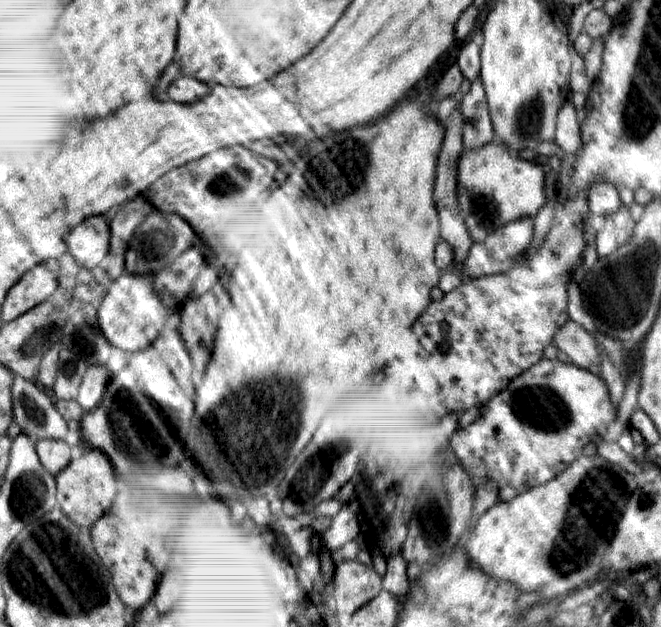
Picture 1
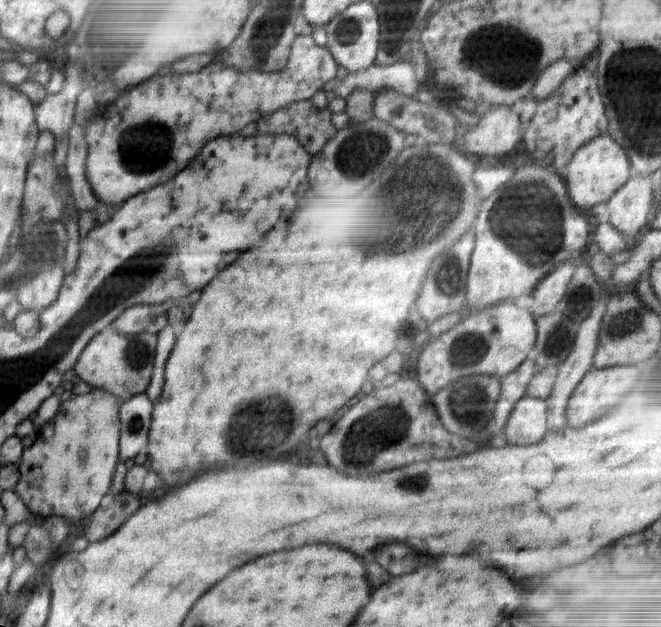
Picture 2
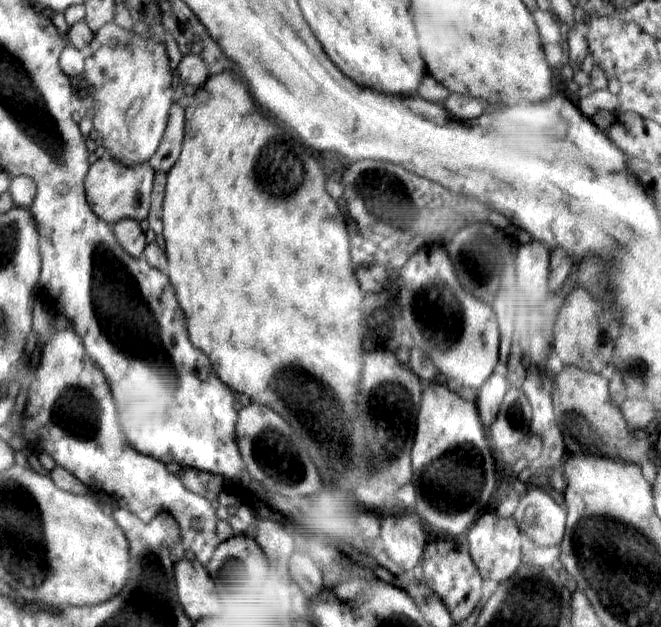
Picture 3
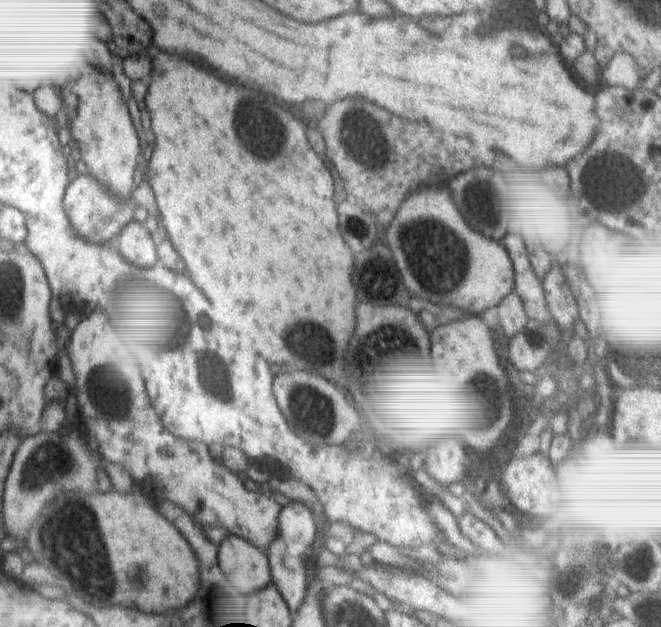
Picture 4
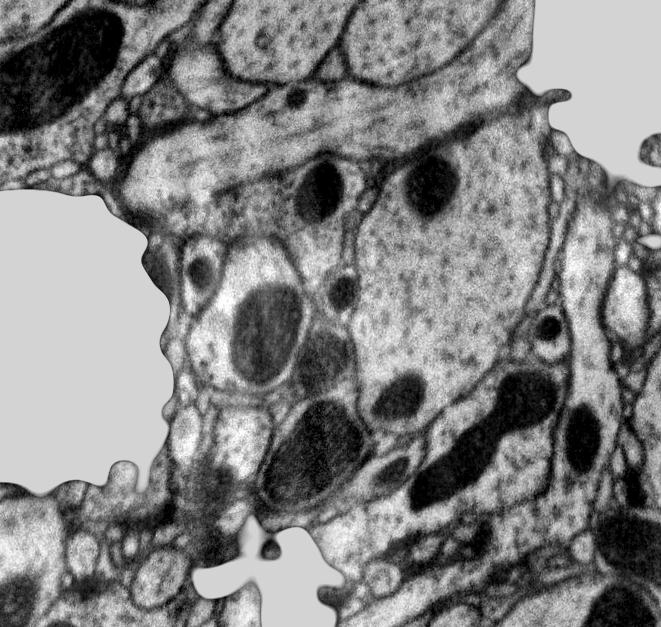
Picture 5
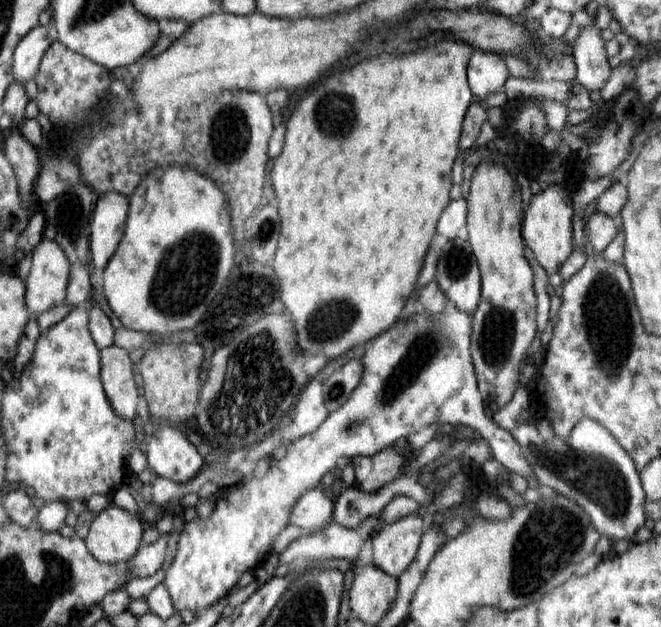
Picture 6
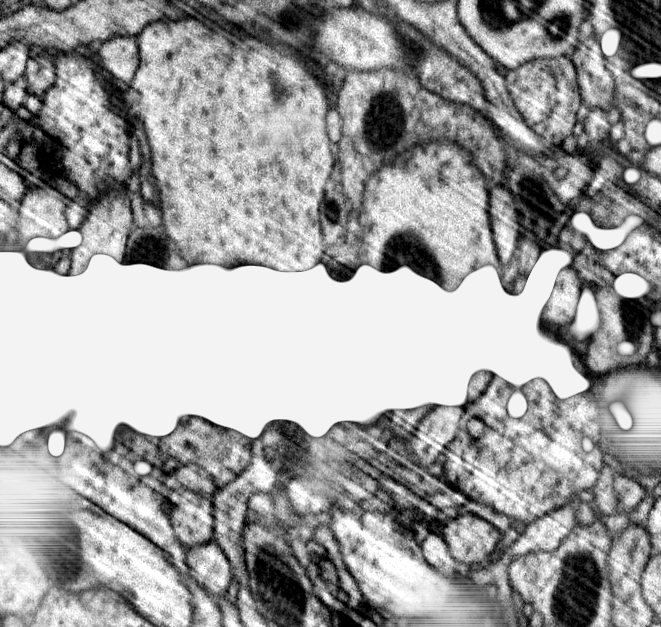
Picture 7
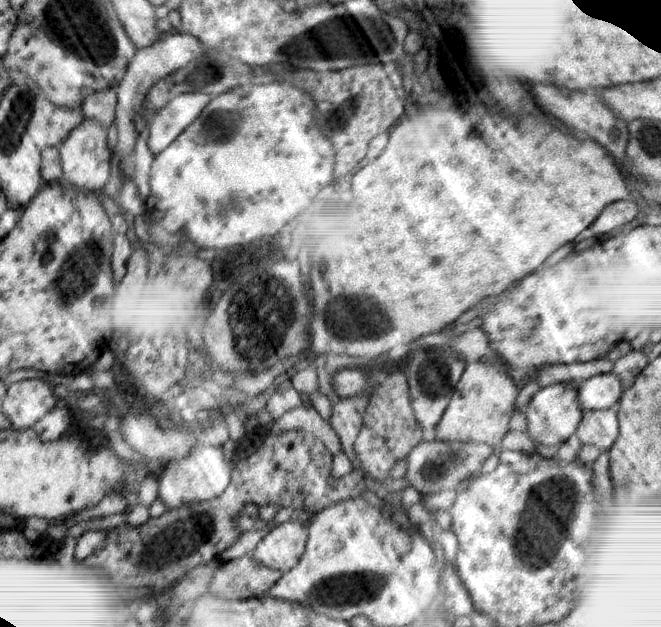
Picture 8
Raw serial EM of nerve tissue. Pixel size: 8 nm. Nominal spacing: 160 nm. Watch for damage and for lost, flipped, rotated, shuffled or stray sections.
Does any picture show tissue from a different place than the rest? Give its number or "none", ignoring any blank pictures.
none

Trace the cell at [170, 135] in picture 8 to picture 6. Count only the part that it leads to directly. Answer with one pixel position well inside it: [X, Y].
[110, 217]

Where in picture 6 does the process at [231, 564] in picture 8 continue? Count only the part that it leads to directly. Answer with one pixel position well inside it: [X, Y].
[374, 593]

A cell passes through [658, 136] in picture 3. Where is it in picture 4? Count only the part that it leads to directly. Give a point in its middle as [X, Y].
[621, 72]

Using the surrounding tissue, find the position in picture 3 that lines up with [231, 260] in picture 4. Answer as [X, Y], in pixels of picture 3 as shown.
[219, 284]

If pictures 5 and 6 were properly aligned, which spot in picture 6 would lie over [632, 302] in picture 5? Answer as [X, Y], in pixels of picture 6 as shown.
[542, 215]

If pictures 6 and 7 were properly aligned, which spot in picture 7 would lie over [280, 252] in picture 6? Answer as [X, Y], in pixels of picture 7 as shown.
[318, 244]

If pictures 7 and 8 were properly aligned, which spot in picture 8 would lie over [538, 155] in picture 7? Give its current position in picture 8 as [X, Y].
[197, 55]

